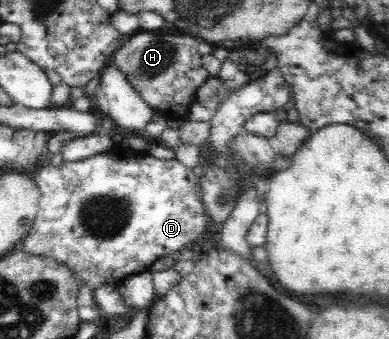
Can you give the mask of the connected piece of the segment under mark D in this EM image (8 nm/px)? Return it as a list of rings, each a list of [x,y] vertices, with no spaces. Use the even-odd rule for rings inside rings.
[[[117,147],[114,151],[96,154],[77,162],[65,161],[59,168],[45,165],[39,172],[36,172],[34,181],[39,191],[39,210],[36,214],[34,225],[22,240],[20,249],[31,255],[41,255],[45,258],[55,259],[57,262],[65,264],[69,271],[74,274],[80,287],[77,305],[82,322],[90,322],[101,316],[101,309],[95,301],[95,291],[99,290],[99,288],[103,288],[105,284],[119,284],[128,276],[149,271],[153,263],[159,258],[163,258],[163,256],[177,258],[179,250],[189,249],[192,244],[197,244],[197,240],[205,240],[205,236],[209,236],[209,224],[211,222],[197,193],[197,177],[195,177],[191,169],[185,167],[177,159],[159,160],[144,152],[126,153]]]

